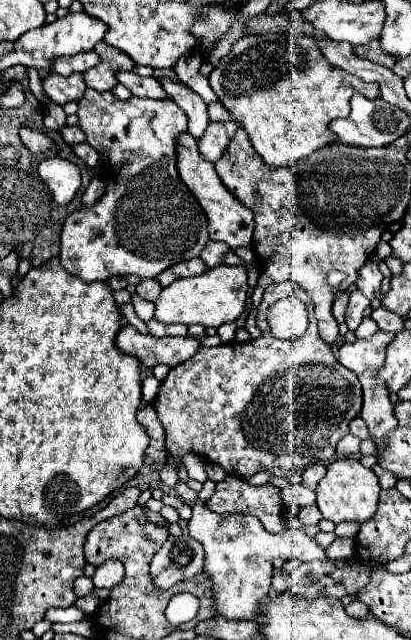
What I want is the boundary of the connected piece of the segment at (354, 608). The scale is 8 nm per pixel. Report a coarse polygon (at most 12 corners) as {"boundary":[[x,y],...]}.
{"boundary":[[355,598],[345,610],[351,618],[367,618],[369,608]]}

